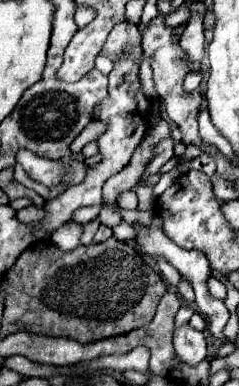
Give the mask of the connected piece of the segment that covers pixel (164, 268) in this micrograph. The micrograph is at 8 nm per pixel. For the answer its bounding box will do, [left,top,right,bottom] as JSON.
[157,261,181,287]

